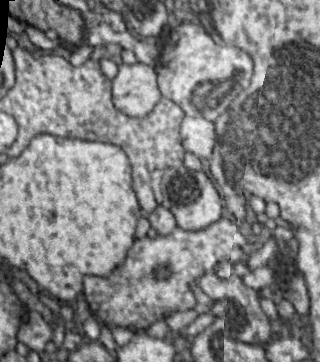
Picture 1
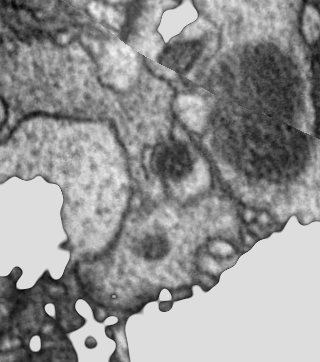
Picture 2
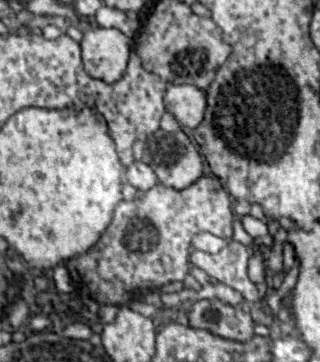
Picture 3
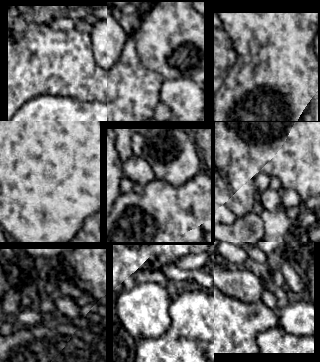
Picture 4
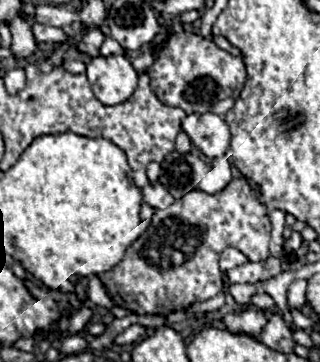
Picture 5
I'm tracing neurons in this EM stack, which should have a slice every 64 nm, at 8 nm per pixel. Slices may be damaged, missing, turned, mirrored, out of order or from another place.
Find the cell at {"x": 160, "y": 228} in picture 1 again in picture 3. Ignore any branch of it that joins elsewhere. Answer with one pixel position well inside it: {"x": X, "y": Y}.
{"x": 141, "y": 177}

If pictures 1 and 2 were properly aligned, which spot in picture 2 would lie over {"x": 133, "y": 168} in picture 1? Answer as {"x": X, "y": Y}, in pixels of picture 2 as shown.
{"x": 123, "y": 146}

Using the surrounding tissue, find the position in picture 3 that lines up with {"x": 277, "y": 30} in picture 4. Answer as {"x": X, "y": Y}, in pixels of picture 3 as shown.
{"x": 271, "y": 19}

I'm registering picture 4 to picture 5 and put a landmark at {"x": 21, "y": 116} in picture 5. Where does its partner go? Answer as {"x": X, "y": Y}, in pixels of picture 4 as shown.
{"x": 20, "y": 72}

